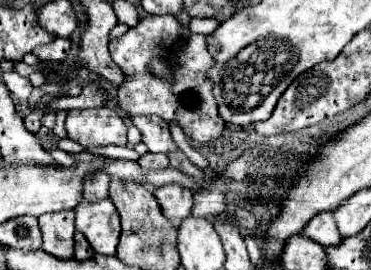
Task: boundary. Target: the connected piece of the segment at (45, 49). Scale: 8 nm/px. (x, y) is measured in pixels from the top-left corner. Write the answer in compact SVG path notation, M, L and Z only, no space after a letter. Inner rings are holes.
M57 37L57 39L53 39L51 43L39 45L37 51L33 51L33 53L41 59L41 61L63 61L63 59L67 59L69 49L71 49L71 41Z

